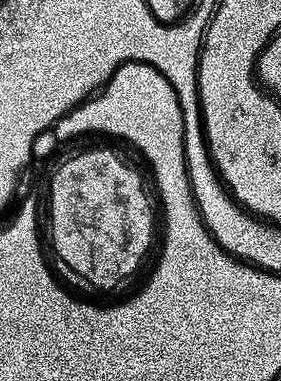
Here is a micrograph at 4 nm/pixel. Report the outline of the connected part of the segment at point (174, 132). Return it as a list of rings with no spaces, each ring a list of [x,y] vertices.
[[[127,65],[114,79],[112,85],[108,86],[108,90],[104,91],[96,101],[92,101],[92,105],[77,105],[68,113],[60,118],[60,133],[72,133],[77,139],[84,139],[84,129],[108,129],[108,137],[111,133],[120,133],[120,137],[132,137],[132,141],[140,141],[140,149],[144,149],[144,153],[148,153],[148,157],[152,157],[152,165],[156,165],[156,177],[160,177],[160,189],[164,189],[164,201],[168,201],[168,209],[172,209],[172,213],[192,213],[190,203],[188,203],[188,189],[190,185],[184,185],[184,161],[180,161],[180,109],[176,109],[176,97],[172,97],[172,89],[168,89],[168,85],[164,85],[164,81],[160,81],[160,77],[156,77],[156,73],[152,73],[152,69],[144,69],[144,65]]]

